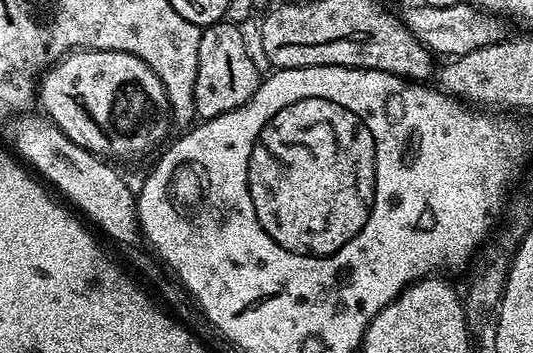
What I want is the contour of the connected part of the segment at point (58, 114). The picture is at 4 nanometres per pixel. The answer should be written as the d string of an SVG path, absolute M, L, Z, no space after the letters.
M80 49L70 51L65 58L54 63L48 74L40 80L39 107L49 114L46 115L48 122L54 123L68 139L75 141L75 145L113 161L141 155L152 147L160 148L170 138L171 112L167 89L163 89L163 81L155 77L152 69L131 53Z

